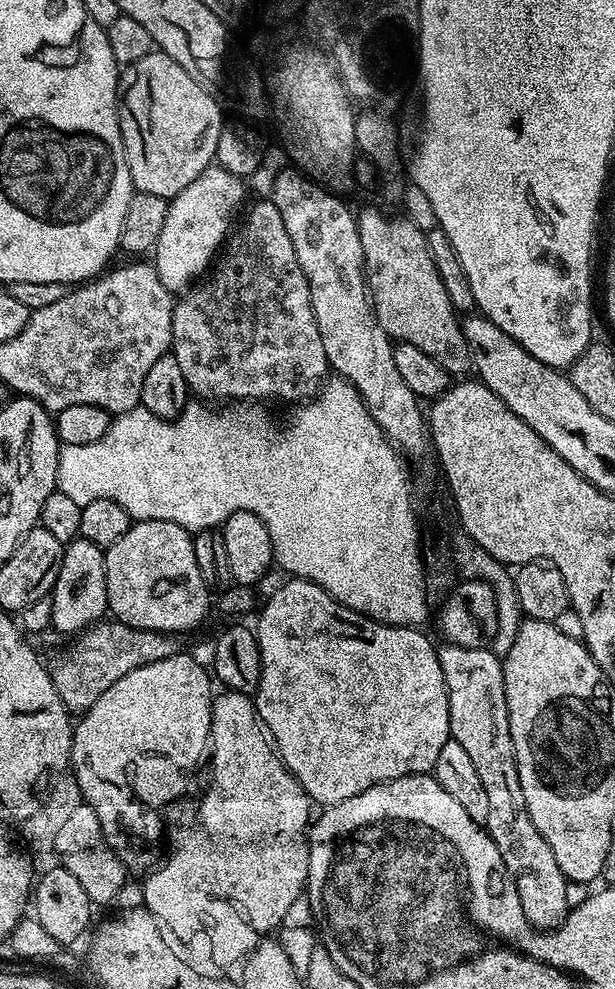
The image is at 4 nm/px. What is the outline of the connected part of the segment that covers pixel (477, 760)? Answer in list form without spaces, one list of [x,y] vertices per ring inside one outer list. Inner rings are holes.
[[[441,643],[438,648],[438,662],[442,666],[442,678],[446,682],[446,694],[450,706],[450,736],[466,750],[466,755],[474,761],[474,770],[478,770],[478,778],[482,781],[482,790],[486,790],[490,802],[490,814],[486,831],[498,846],[498,854],[502,854],[502,862],[506,862],[506,870],[518,890],[518,902],[522,906],[522,914],[526,914],[528,923],[537,930],[551,930],[569,914],[568,888],[570,882],[558,870],[558,861],[554,859],[554,850],[538,834],[534,822],[530,818],[530,810],[526,810],[526,797],[522,794],[522,782],[518,782],[518,766],[514,746],[510,738],[510,718],[506,706],[506,682],[504,681],[504,665],[501,657],[491,650],[473,650],[457,644]]]

